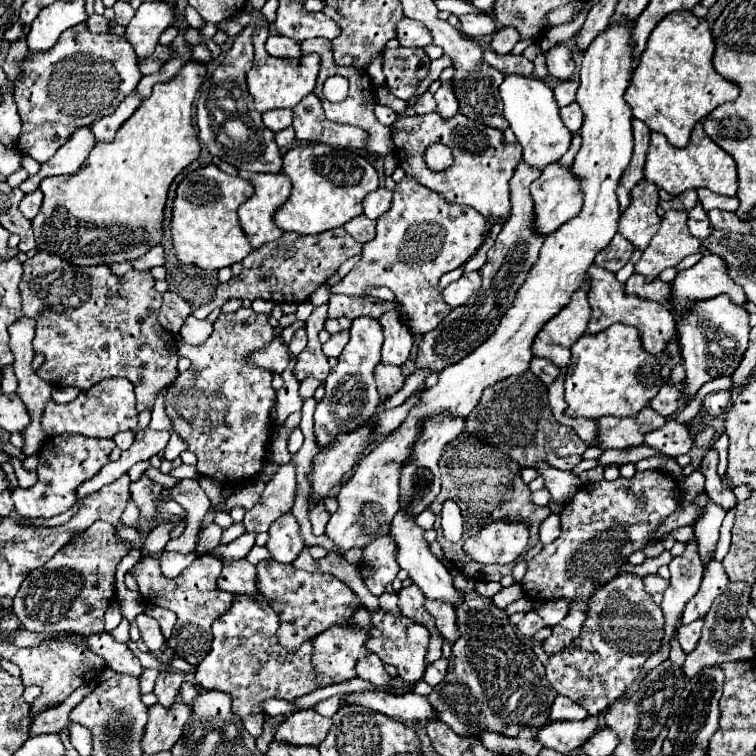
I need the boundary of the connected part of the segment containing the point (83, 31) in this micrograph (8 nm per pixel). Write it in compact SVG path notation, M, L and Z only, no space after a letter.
M77 24L67 28L55 42L53 48L45 52L27 52L23 60L19 60L21 74L15 80L15 104L19 108L19 116L23 122L21 134L17 138L15 148L21 154L35 158L39 164L47 162L69 138L77 126L93 124L99 118L105 118L117 110L117 106L135 90L137 82L141 80L139 64L133 56L131 44L123 36L115 34L93 34L89 32L87 24Z

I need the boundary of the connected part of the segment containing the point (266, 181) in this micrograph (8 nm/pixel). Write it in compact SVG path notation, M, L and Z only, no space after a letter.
M241 170L239 176L247 178L255 186L255 194L245 204L239 206L239 222L241 222L241 228L247 236L247 240L251 242L251 246L261 248L263 244L275 242L279 236L283 236L283 230L279 226L275 226L275 222L273 222L273 214L289 198L291 182L281 172L279 174L255 174L255 172Z

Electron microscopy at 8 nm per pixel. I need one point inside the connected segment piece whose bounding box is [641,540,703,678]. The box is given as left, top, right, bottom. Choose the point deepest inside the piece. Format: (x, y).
(686, 569)

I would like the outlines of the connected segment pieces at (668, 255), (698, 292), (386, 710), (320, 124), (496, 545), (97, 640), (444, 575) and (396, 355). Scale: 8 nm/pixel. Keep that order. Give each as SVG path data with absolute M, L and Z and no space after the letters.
M669 210L661 218L661 228L653 236L641 260L635 264L635 272L643 274L647 282L655 280L655 276L661 270L679 264L685 256L695 254L699 250L701 240L689 234L685 222L687 222L685 210Z
M703 256L695 266L677 272L675 280L671 282L671 296L669 296L669 304L671 304L671 312L675 316L675 324L681 322L681 318L693 310L693 306L701 300L709 300L713 296L719 294L727 294L731 298L733 304L745 304L747 298L743 294L743 290L731 282L731 278L725 272L725 262L721 262L721 258L717 256Z
M363 690L353 692L341 700L341 706L349 704L361 704L365 708L371 708L375 712L381 712L389 718L397 720L431 720L435 718L433 708L427 702L427 696L419 696L415 692L407 692L403 696L389 694L389 692L377 692L377 690Z
M315 94L305 96L293 108L293 128L295 138L301 142L321 142L337 148L363 148L365 142L361 128L329 122Z
M499 518L465 540L465 554L481 564L511 564L529 542L529 524Z
M101 632L101 634L89 634L83 636L87 648L95 654L99 654L101 658L105 658L107 666L113 668L115 672L121 674L135 674L135 678L139 678L143 674L143 666L139 664L137 656L129 650L127 644L117 642L109 632Z
M401 508L401 510L395 514L395 518L393 518L393 522L391 522L389 536L391 536L391 538L395 540L395 544L397 544L397 564L399 564L399 568L407 570L409 578L423 590L423 594L425 594L427 598L431 598L431 600L445 600L445 602L457 606L457 604L461 602L461 594L455 590L453 578L449 576L447 566L435 558L435 554L431 552L431 548L429 548L427 540L423 538L423 534L425 534L425 530L417 526L415 516L413 516L409 510Z
M397 308L385 312L379 318L379 324L385 334L385 342L381 348L381 362L401 366L407 360L409 350L413 346L413 338L411 338L409 328L401 322Z

